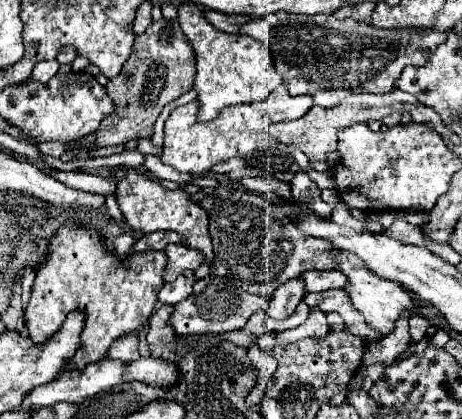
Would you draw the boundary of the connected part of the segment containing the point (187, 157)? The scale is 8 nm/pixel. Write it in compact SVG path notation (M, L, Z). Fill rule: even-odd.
M283 84L275 88L273 94L269 94L261 102L235 104L235 106L223 108L219 116L209 122L197 120L199 104L197 100L189 102L185 106L175 108L171 116L165 120L165 144L163 144L161 162L173 166L179 172L201 176L203 172L209 172L211 166L215 166L217 162L253 152L259 146L259 140L267 136L271 124L285 122L285 120L297 120L303 114L307 114L311 106L313 106L311 96L291 96Z

